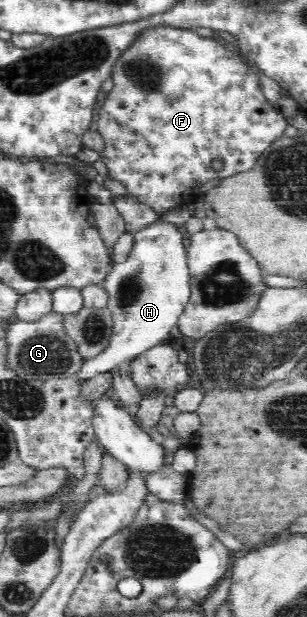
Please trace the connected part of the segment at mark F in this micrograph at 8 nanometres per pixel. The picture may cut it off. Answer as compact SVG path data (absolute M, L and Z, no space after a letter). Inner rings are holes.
M162 25L144 30L138 36L138 40L132 42L130 47L124 50L124 53L116 61L112 69L111 77L113 87L107 93L106 100L104 100L104 104L102 104L102 108L97 115L97 131L101 134L105 142L104 150L100 153L100 159L106 164L109 176L124 184L131 197L143 202L160 215L168 212L168 210L172 210L175 206L182 206L182 202L186 202L186 194L190 194L191 191L195 192L196 188L201 186L206 187L216 180L228 178L230 175L250 170L256 164L258 158L262 156L262 152L274 141L283 136L287 124L290 123L278 110L275 102L268 98L267 93L262 91L260 77L252 71L250 65L245 63L245 59L241 55L221 46L218 41L199 36L192 29L180 29ZM214 160L220 160L222 162L223 168L221 171L213 170L210 167L210 164Z

